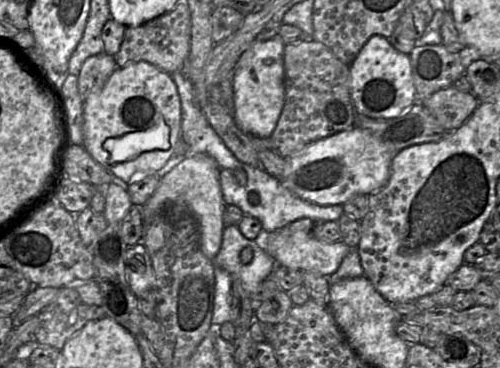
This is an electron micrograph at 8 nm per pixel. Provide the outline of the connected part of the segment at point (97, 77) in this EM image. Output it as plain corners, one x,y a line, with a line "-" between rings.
105,52
88,57
80,69
78,76
78,90
83,101
92,93
100,91
111,74
117,69
122,68
117,66
114,56

